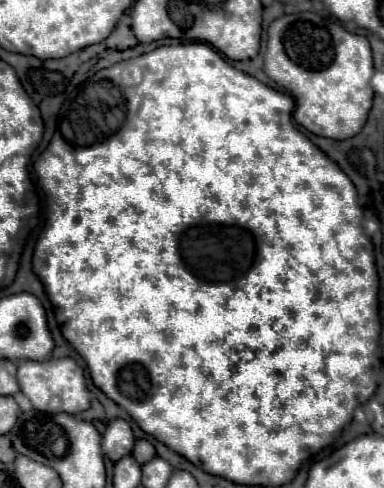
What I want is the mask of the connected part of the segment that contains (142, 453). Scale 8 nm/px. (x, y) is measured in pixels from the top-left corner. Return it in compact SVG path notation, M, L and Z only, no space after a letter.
M140 439L140 441L136 441L134 443L134 451L132 451L132 457L142 465L142 463L146 463L146 461L150 461L152 457L154 457L154 447L152 447L152 443L148 443L146 439Z

